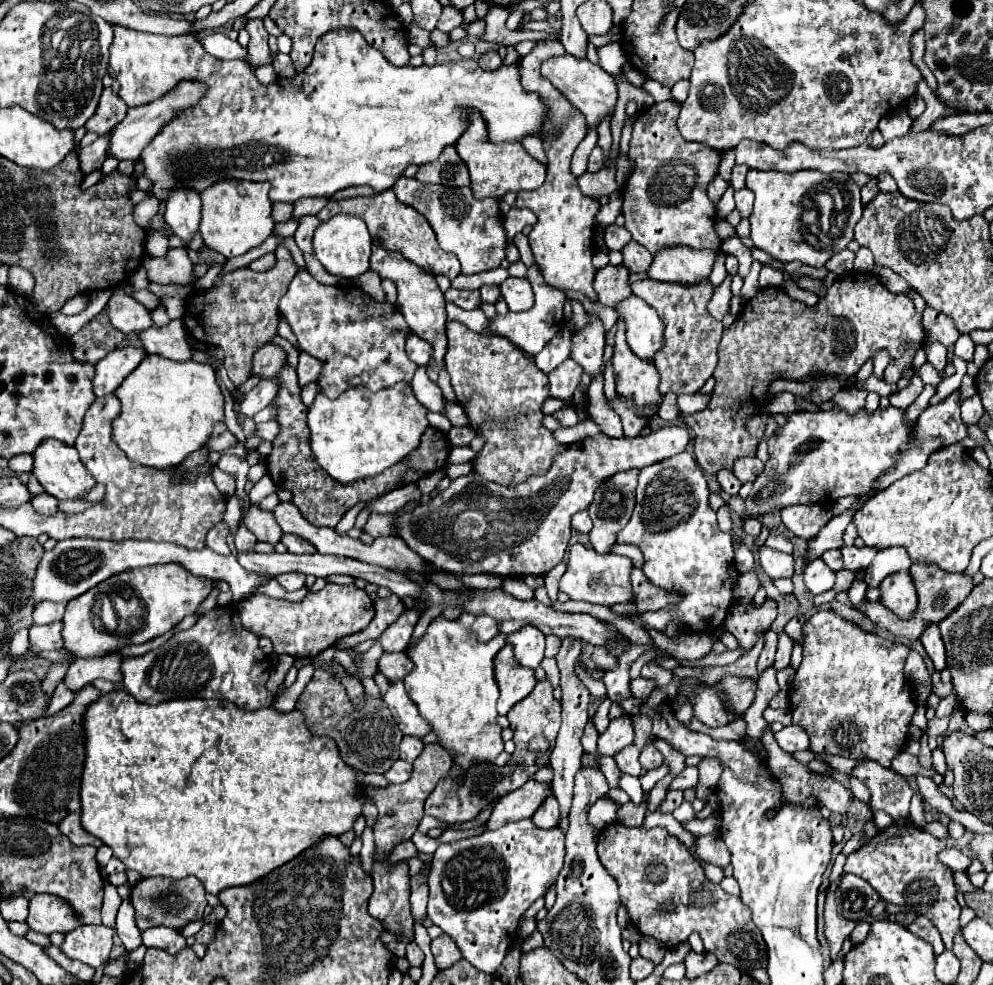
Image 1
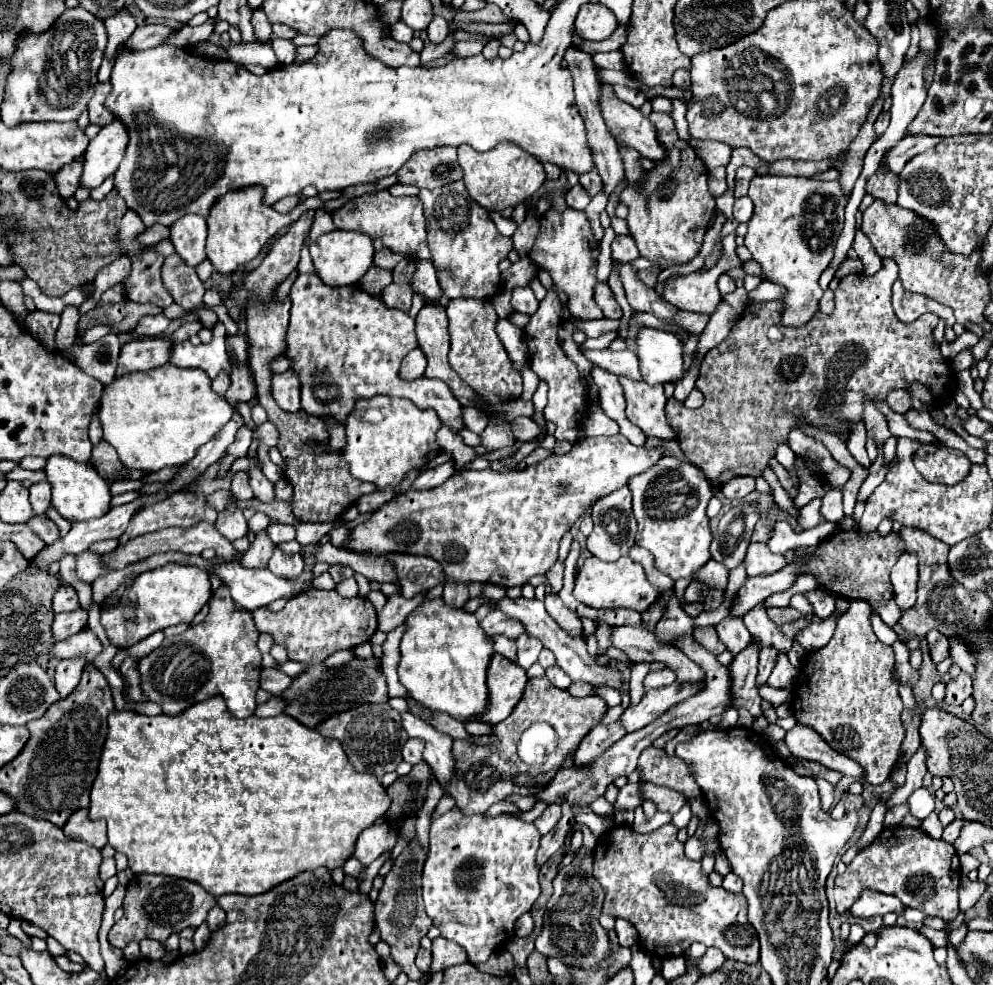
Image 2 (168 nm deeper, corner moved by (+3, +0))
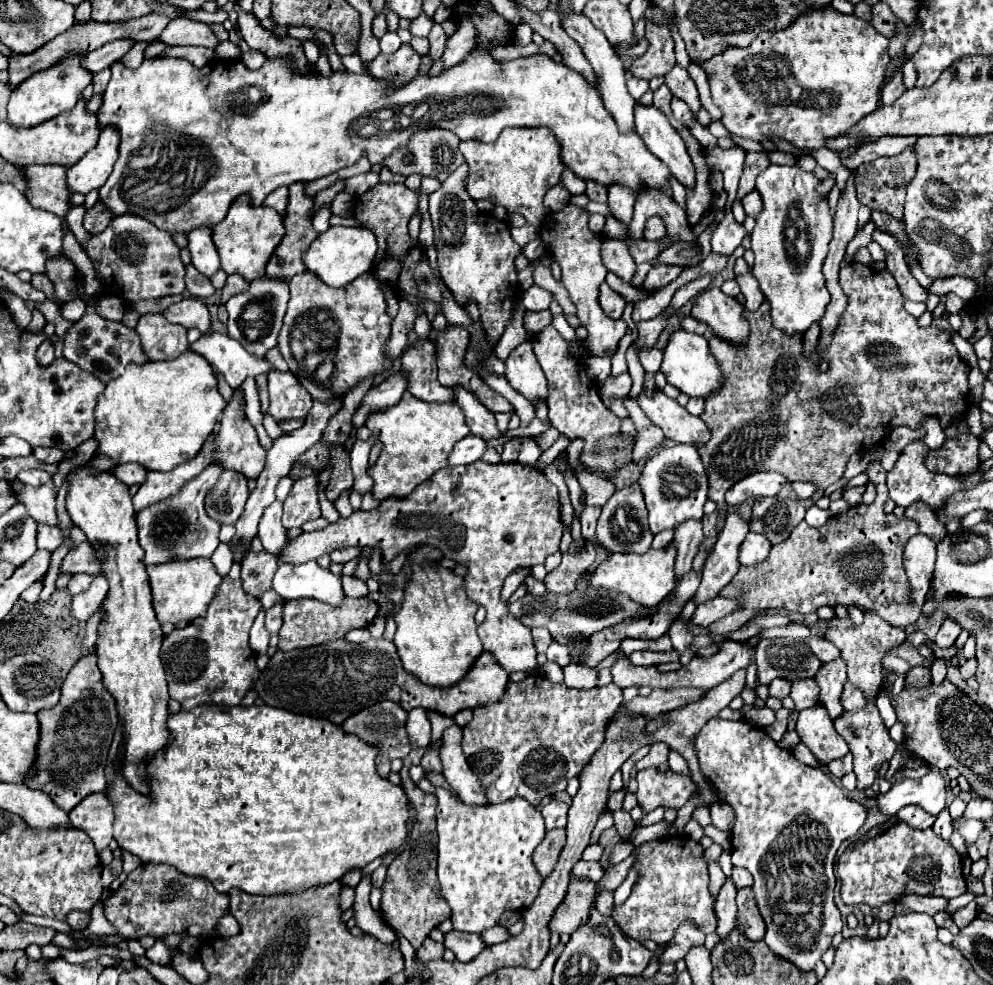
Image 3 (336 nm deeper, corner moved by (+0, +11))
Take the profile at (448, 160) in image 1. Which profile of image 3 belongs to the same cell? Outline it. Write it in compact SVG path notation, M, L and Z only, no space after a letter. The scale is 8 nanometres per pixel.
M440 128L420 130L410 136L408 144L402 144L400 148L396 148L396 152L392 152L392 156L384 158L380 164L373 165L371 171L380 172L386 166L392 174L410 176L416 172L420 176L432 176L432 178L438 178L440 182L444 182L464 162L464 156L460 154L458 144L460 144L458 136L452 134L450 130L440 130Z

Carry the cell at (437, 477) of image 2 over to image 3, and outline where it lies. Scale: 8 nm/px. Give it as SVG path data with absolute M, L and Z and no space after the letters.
M474 434L466 436L466 438L460 440L460 444L454 446L454 450L452 450L450 458L448 458L450 466L472 464L472 462L476 462L476 460L482 458L482 454L486 452L486 448L488 448L488 442L484 438L474 436Z

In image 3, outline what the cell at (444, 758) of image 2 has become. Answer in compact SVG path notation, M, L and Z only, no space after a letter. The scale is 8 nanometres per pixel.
M456 724L448 726L442 736L442 748L440 748L440 760L442 760L442 774L446 776L452 790L464 800L464 804L490 804L486 798L486 788L480 784L478 776L470 770L460 742L462 742L462 728Z

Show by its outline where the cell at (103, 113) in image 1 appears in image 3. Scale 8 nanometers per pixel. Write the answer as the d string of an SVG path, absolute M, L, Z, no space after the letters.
M110 68L94 74L94 78L92 78L92 82L94 82L94 92L96 92L96 94L104 94L104 88L108 86L108 80L110 80Z

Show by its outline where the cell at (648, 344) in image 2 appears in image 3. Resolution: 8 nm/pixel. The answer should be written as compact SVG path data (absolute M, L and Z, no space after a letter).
M678 330L670 336L670 342L664 350L664 362L662 372L668 378L668 384L676 386L680 392L684 392L690 398L708 398L710 394L718 392L724 386L724 374L720 364L714 360L708 340L698 334L688 334L684 330Z

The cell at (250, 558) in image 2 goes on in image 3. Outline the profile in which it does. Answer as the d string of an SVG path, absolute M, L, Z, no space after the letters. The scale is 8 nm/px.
M248 552L248 556L242 562L242 588L250 596L260 598L266 590L272 588L272 572L276 572L278 560L276 556L262 552L254 554Z

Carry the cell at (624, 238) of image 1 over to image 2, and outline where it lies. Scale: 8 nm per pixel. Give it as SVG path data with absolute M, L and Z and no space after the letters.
M617 235L613 239L613 245L611 245L611 255L613 255L613 259L617 259L621 263L637 259L639 251L637 251L637 245L635 245L633 237L631 235Z

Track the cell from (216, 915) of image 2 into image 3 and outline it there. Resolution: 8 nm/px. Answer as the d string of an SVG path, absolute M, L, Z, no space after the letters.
M228 914L228 916L222 916L222 920L218 922L216 930L218 930L218 934L222 938L230 938L230 936L236 936L236 932L240 930L240 924L236 924L236 918Z

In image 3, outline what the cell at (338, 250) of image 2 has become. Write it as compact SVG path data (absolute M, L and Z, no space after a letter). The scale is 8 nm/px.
M332 226L330 230L322 232L312 246L304 252L302 260L308 272L316 274L324 284L340 288L344 284L350 284L364 272L370 272L376 256L376 236L366 228L346 228L346 226Z

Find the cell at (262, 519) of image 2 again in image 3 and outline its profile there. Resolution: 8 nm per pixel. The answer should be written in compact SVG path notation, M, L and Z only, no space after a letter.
M102 574L94 576L92 586L72 600L72 616L78 620L88 620L88 616L92 616L98 610L106 594L108 594L106 578Z

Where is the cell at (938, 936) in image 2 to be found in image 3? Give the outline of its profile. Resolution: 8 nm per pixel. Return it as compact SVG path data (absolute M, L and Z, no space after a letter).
M938 912L936 916L934 916L934 920L936 920L936 924L938 926L942 926L942 928L948 928L954 936L960 932L960 928L954 924L954 920L952 920L952 916L948 914L948 912Z

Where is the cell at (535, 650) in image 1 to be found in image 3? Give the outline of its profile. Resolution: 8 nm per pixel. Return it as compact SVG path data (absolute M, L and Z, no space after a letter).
M534 628L532 630L532 636L534 636L534 644L536 644L536 650L538 652L546 652L548 650L548 644L552 644L552 636L544 628Z

